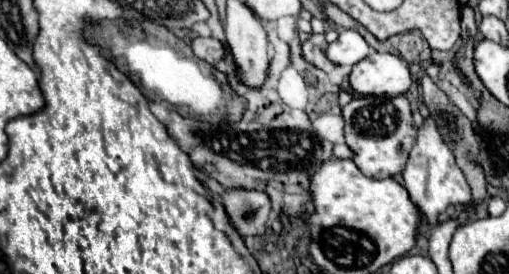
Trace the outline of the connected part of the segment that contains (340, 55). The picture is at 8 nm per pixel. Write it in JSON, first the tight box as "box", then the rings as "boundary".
{"box":[327,29,369,65],"boundary":[[[343,29],[339,39],[327,47],[327,57],[335,65],[355,65],[369,55],[367,41],[353,29]]]}

